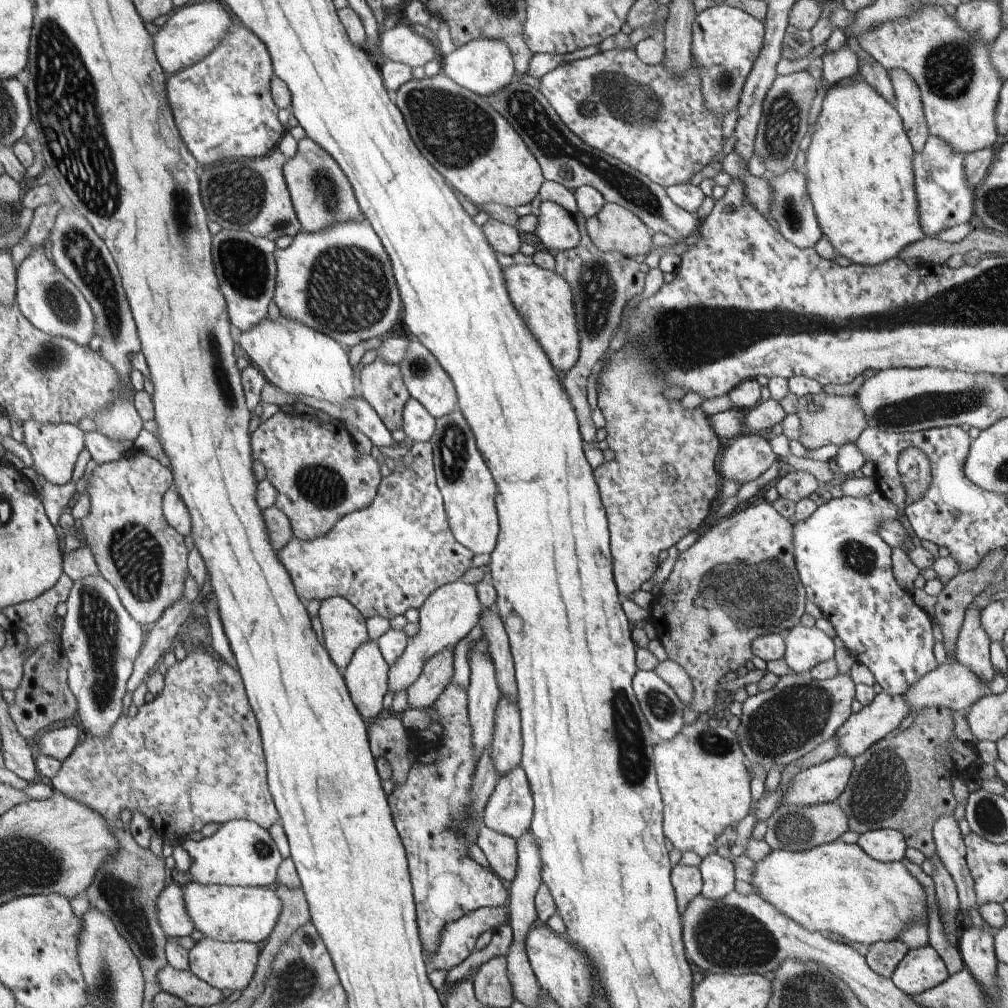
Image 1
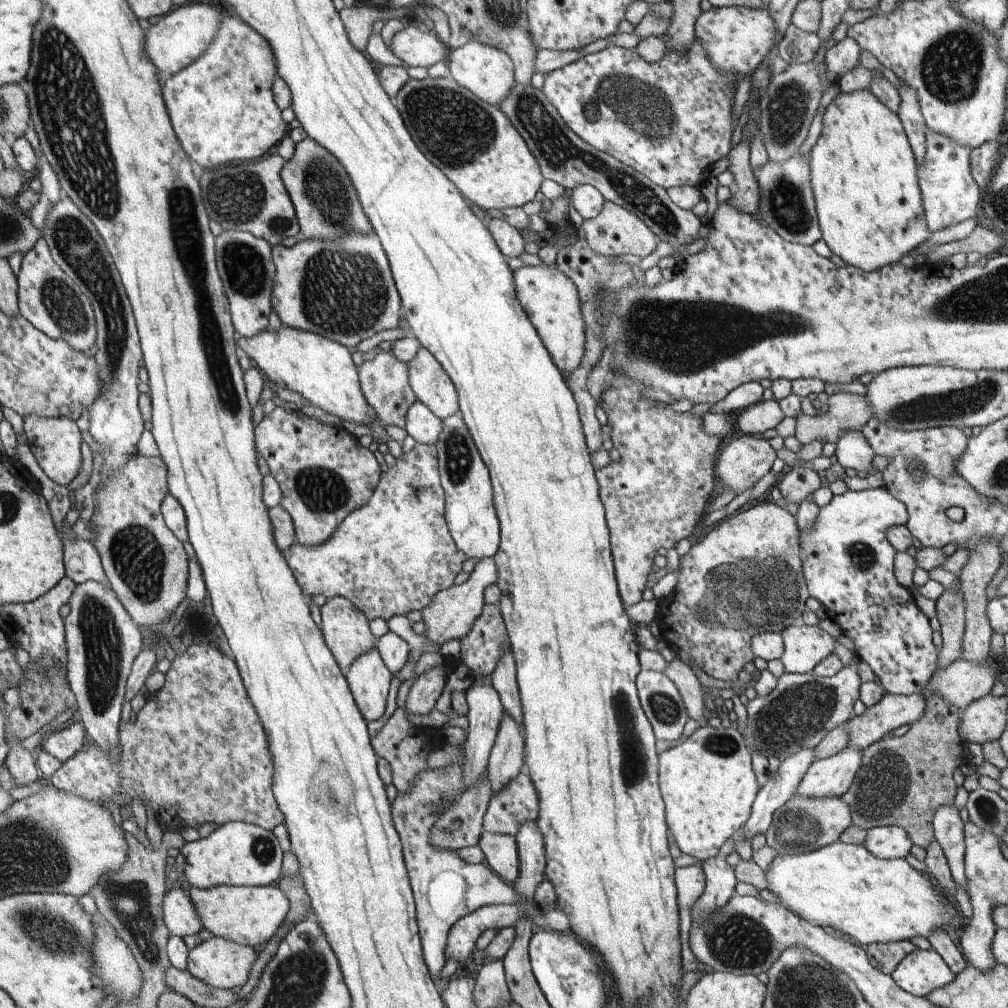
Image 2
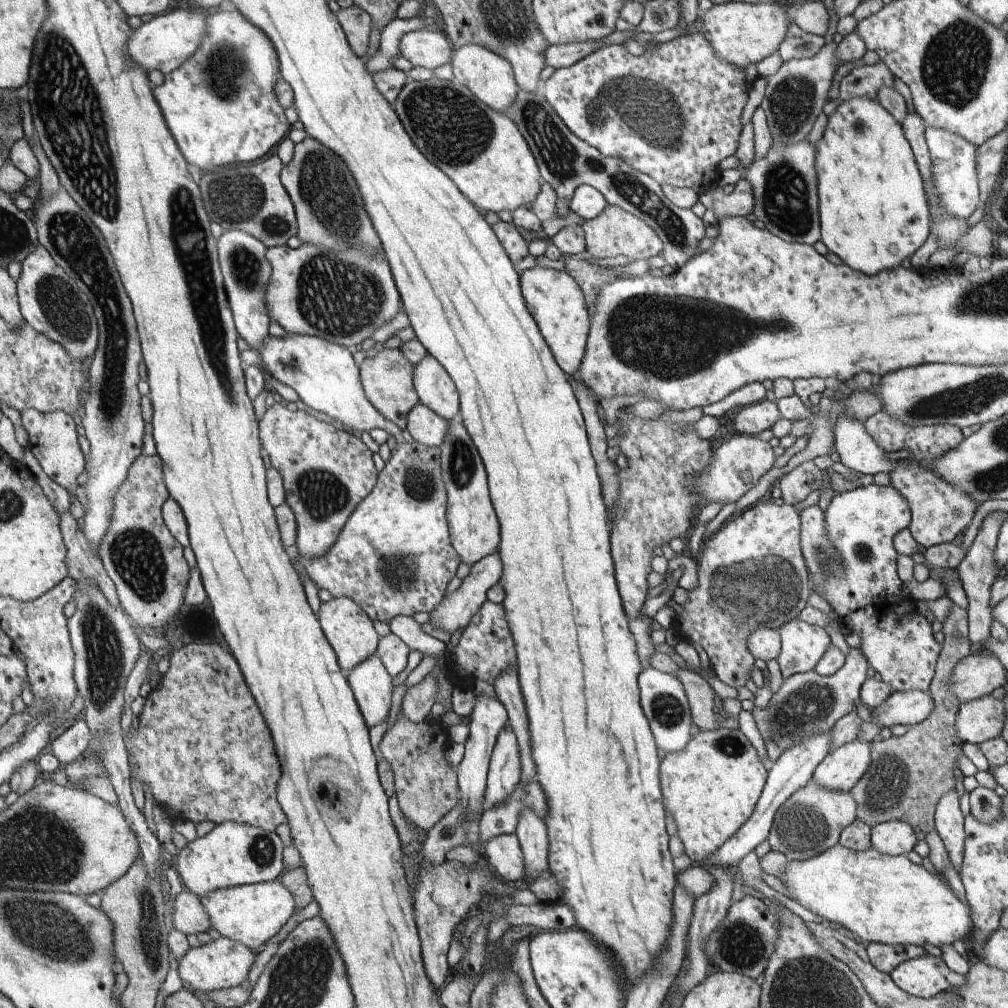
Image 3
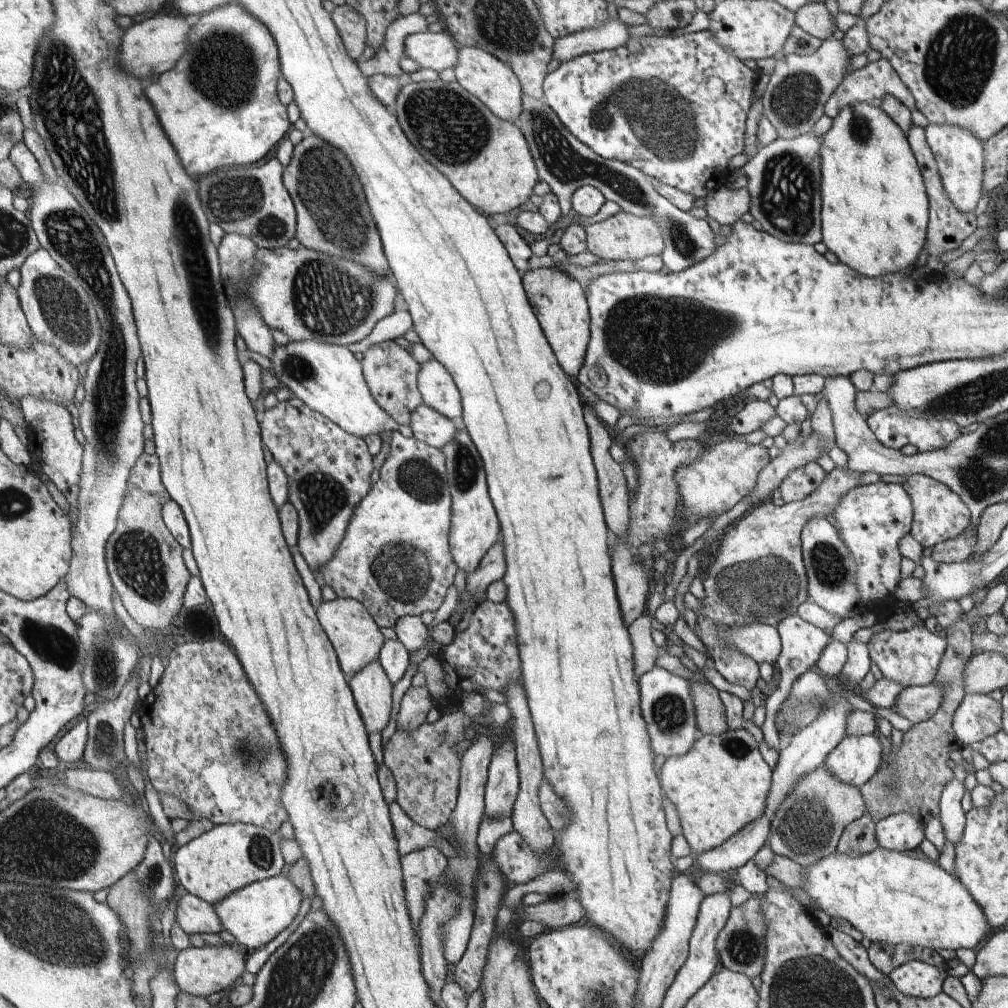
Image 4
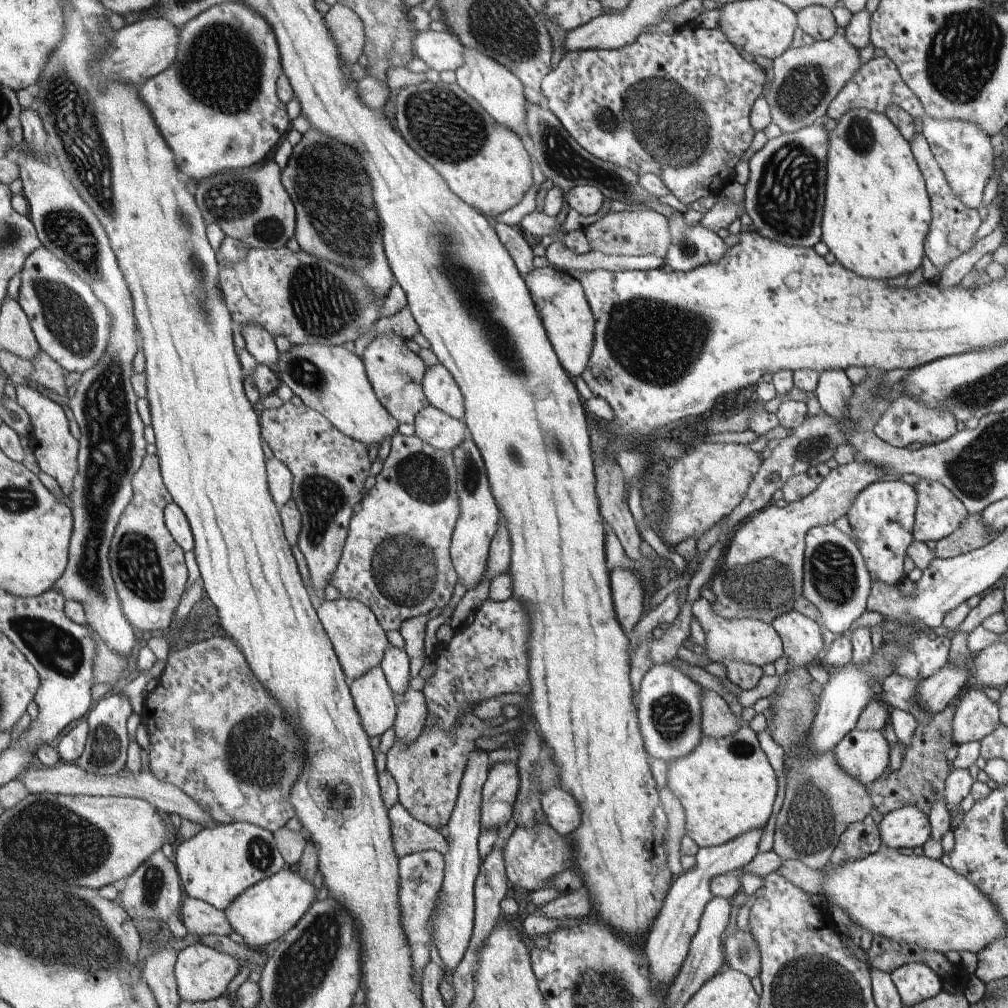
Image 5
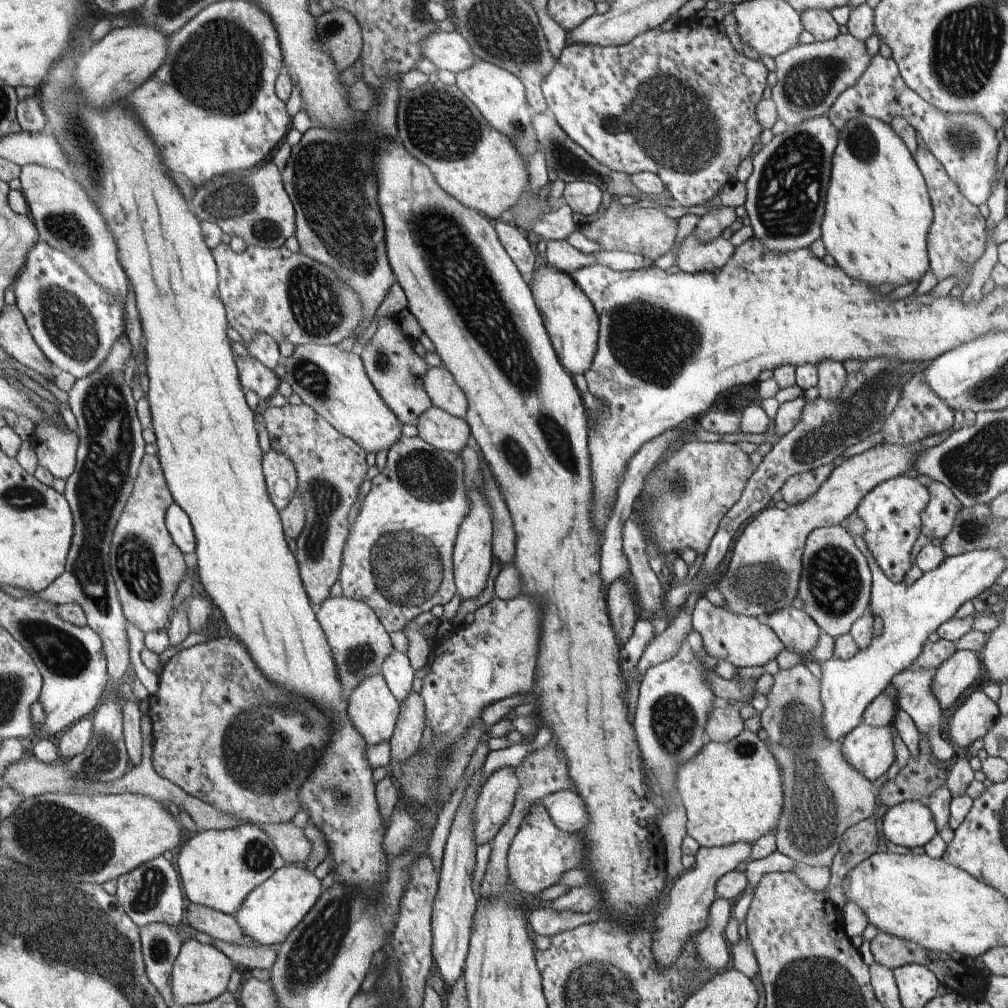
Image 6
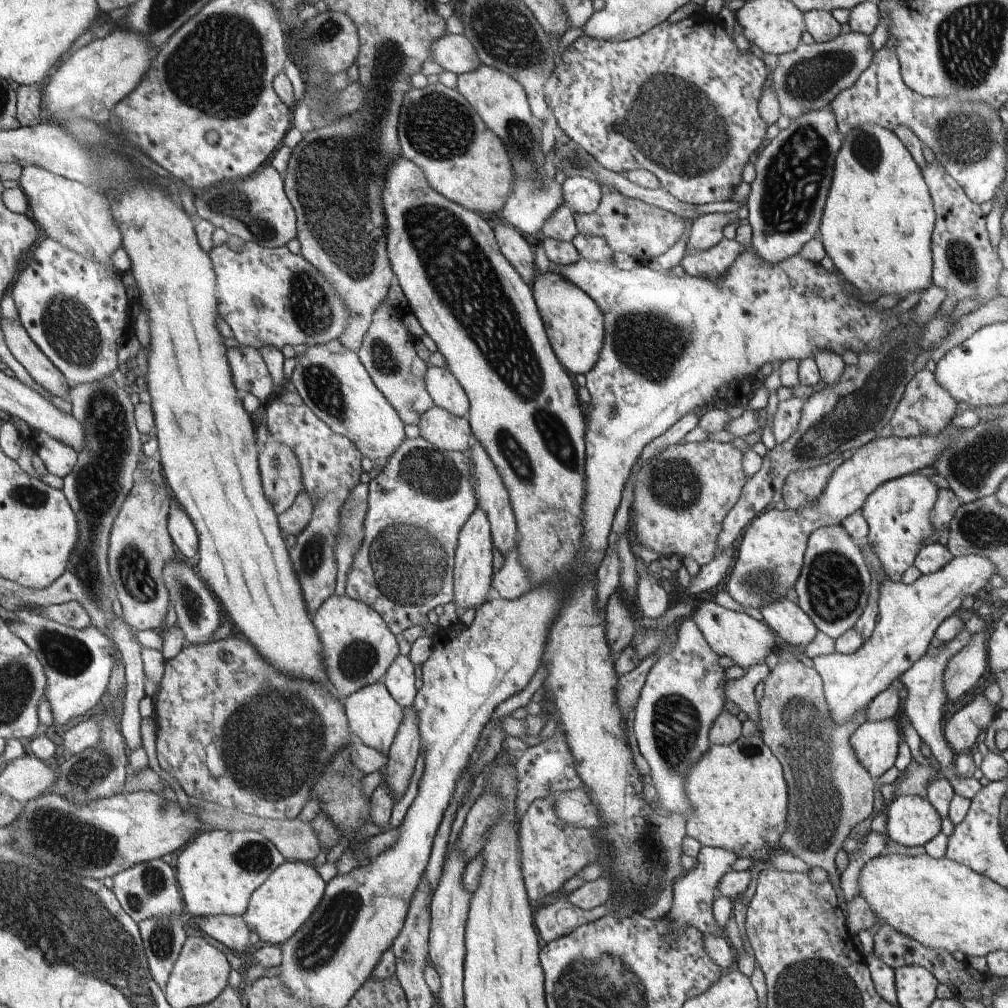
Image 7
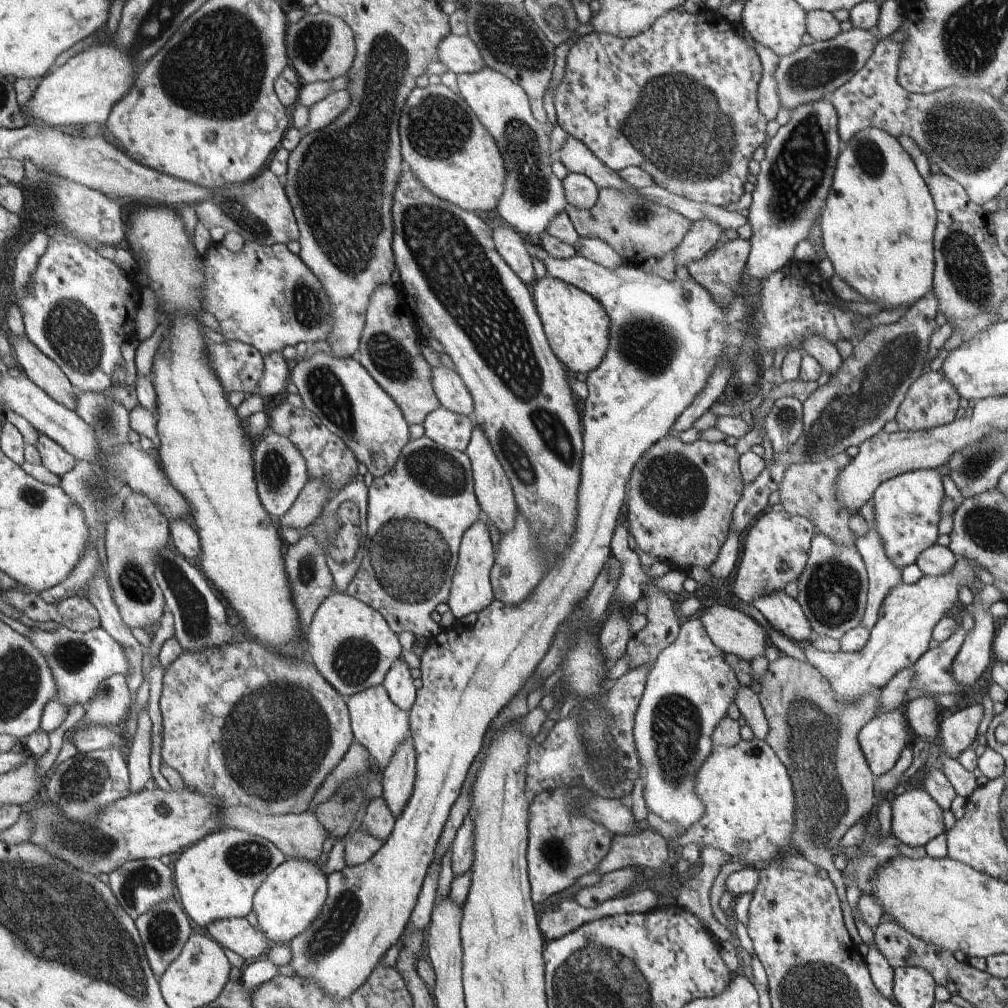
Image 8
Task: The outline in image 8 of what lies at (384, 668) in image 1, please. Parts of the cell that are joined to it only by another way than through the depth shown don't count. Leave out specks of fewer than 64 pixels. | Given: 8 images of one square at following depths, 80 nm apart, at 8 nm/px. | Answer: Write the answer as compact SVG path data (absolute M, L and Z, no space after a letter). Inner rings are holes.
M374 686L346 698L348 711L351 714L351 728L354 741L362 745L373 758L377 769L383 770L389 766L396 750L411 734L410 715L402 711L388 695L386 688Z

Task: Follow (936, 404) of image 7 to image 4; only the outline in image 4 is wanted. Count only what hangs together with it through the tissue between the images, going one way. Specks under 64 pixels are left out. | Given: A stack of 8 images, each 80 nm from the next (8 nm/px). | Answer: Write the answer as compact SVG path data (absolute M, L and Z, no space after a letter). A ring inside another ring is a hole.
M890 406L874 412L866 418L868 427L880 444L887 448L902 449L905 445L913 444L919 452L937 450L952 444L958 436L961 436L960 428L952 420L936 420L936 418L922 418L922 416L910 416L908 412L900 410L900 406Z

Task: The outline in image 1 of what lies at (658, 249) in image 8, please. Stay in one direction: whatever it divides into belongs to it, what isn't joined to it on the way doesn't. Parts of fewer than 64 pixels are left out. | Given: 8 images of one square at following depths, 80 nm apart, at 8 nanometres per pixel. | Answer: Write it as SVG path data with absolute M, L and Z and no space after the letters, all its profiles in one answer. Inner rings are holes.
M605 203L598 214L587 218L584 229L589 234L591 241L604 252L621 252L623 255L631 257L646 254L652 250L652 232L644 224L643 219L616 203Z

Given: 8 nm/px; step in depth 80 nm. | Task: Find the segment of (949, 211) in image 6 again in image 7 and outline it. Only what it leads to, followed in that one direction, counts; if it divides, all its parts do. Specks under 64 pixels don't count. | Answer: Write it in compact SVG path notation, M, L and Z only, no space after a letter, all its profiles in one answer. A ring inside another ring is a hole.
M939 162L926 163L921 173L928 185L935 210L935 225L931 234L934 285L945 288L947 296L952 294L956 296L958 301L962 298L978 298L988 301L991 298L990 290L995 291L1000 270L1004 268L999 259L998 251L994 251L990 245L986 230L986 219L980 205L974 204L966 196L963 188L944 170L944 167Z

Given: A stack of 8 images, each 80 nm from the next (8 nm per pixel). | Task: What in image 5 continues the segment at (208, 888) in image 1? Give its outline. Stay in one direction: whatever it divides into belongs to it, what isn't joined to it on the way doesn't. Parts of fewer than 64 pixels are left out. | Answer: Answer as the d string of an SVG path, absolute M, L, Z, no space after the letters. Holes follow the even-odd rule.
M285 867L279 873L264 881L258 882L237 898L225 911L231 920L235 933L244 938L250 948L266 948L271 942L278 940L295 928L302 920L314 898L314 886L308 882L296 868Z

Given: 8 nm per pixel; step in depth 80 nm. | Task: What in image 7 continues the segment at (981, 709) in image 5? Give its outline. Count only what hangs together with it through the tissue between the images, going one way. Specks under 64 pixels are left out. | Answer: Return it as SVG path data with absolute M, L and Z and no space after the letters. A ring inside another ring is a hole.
M977 695L948 720L943 738L955 754L973 751L980 731L987 729L996 713L984 695Z

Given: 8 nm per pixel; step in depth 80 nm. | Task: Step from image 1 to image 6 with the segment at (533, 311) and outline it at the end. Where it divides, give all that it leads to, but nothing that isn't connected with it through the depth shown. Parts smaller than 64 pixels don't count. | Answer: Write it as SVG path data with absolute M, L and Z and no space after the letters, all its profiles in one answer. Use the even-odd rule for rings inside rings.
M541 266L536 270L532 290L536 290L536 302L540 302L544 318L548 318L548 334L552 334L551 343L558 352L559 362L571 374L585 375L591 369L599 348L600 318L595 304L568 273L552 266Z

